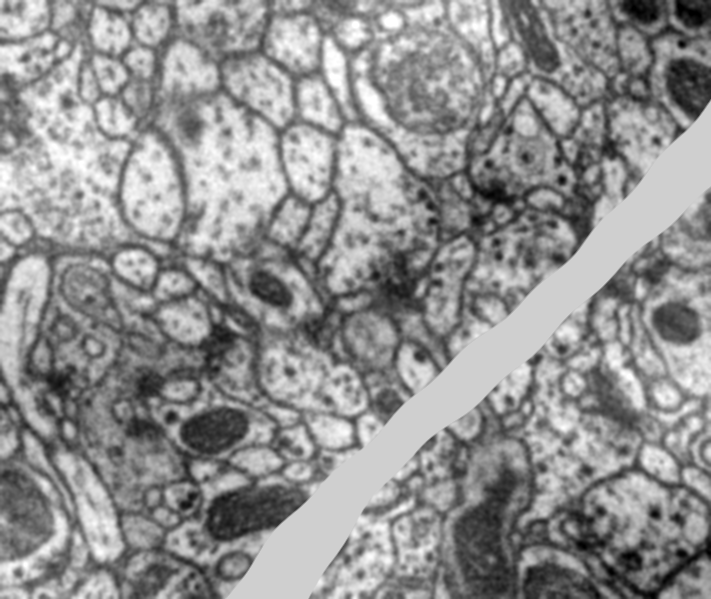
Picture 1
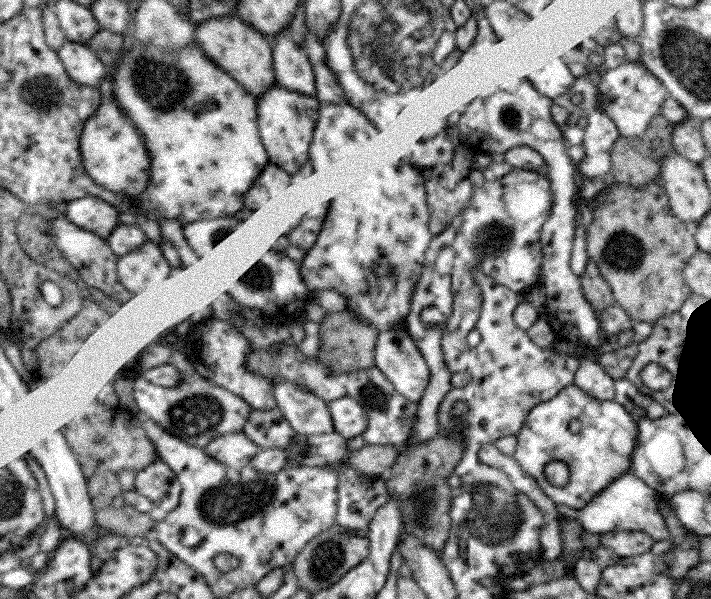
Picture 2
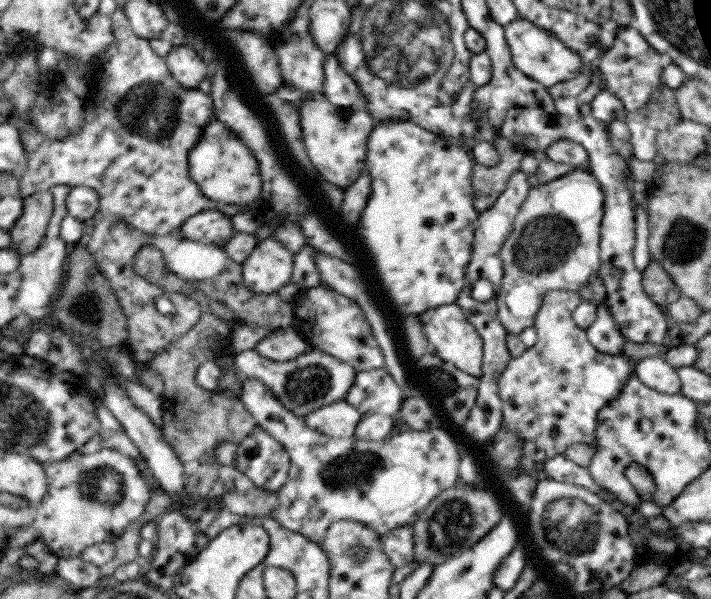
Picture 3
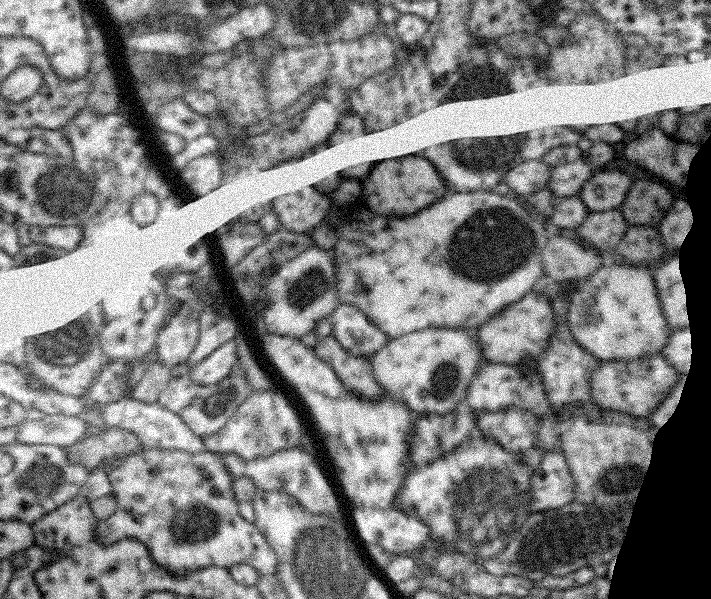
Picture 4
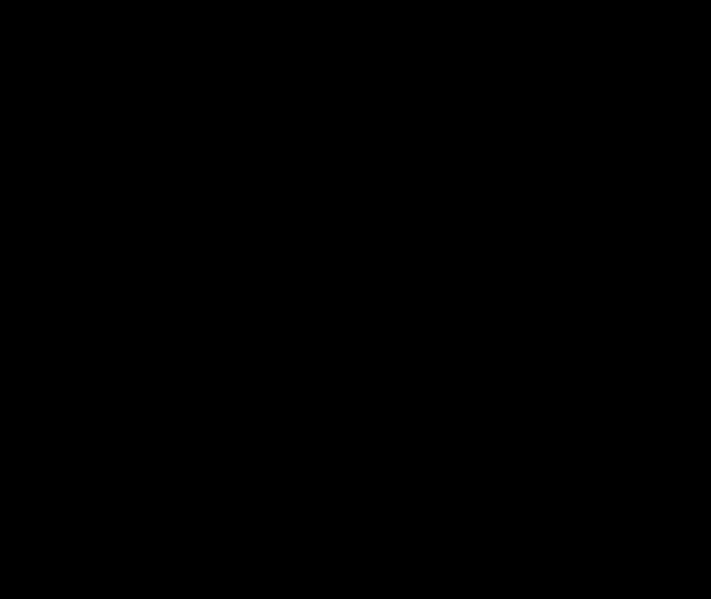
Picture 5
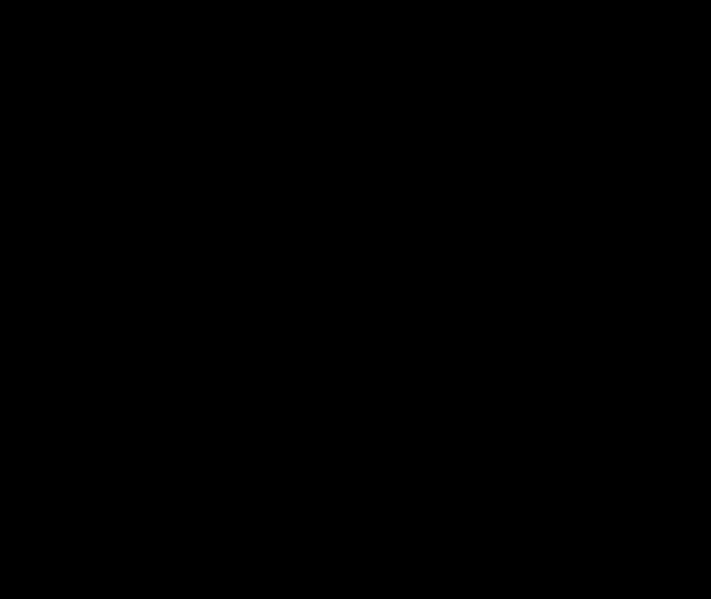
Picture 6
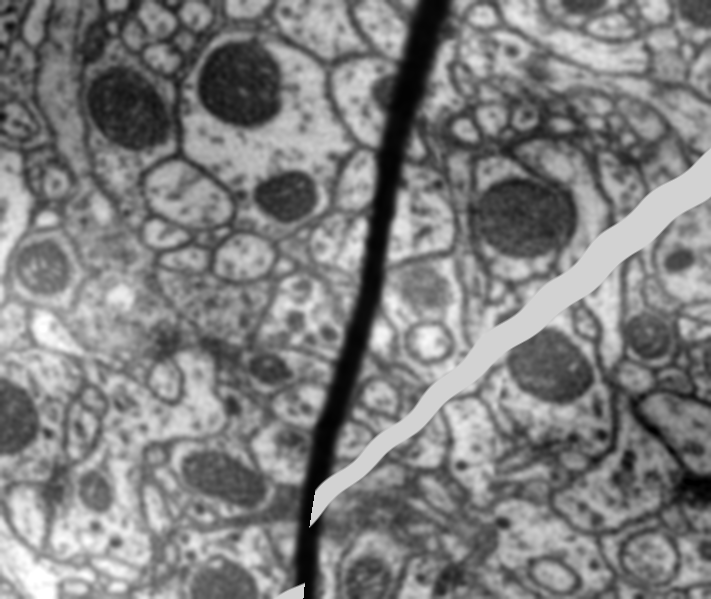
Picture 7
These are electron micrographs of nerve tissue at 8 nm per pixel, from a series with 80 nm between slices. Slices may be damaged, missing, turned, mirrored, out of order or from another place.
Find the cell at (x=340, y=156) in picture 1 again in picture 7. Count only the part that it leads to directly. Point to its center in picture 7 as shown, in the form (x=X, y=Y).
(x=410, y=217)

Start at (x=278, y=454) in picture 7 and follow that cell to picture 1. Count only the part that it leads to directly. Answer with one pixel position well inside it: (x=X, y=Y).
(x=259, y=462)

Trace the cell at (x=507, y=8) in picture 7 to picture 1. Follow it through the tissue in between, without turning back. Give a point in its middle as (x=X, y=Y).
(x=562, y=113)

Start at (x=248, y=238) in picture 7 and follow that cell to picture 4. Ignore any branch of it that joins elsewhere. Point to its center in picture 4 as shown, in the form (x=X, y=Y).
(x=302, y=211)

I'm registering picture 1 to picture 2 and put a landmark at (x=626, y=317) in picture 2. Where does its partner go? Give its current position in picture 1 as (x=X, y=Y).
(x=678, y=388)

